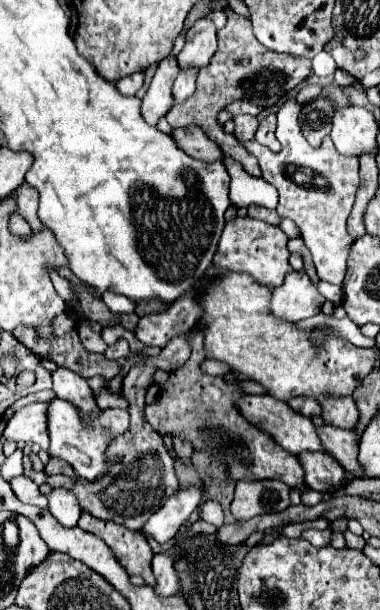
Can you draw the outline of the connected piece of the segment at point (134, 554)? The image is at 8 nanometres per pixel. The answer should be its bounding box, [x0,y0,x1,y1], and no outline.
[79,513,155,585]

